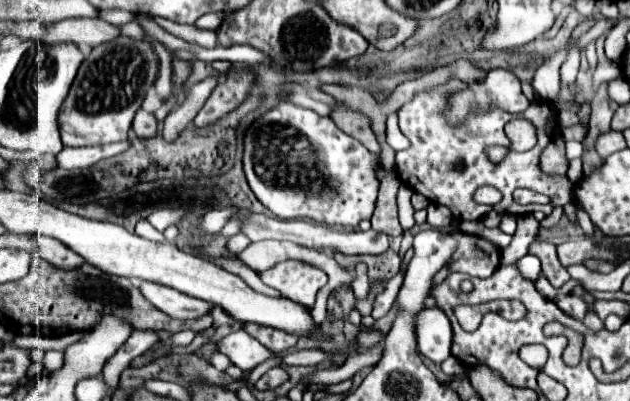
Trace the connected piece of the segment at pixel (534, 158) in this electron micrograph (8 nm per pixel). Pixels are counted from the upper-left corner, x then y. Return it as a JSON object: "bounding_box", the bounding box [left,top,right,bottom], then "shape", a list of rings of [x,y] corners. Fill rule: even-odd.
{"bounding_box":[395,76,573,220],"shape":[[[451,76],[445,84],[433,86],[427,90],[417,92],[407,104],[399,108],[399,128],[411,142],[407,150],[397,152],[395,158],[395,168],[399,178],[411,186],[415,192],[423,194],[427,200],[443,204],[451,208],[453,216],[459,220],[479,220],[483,218],[489,210],[497,210],[499,214],[531,214],[531,212],[545,212],[545,216],[551,214],[553,206],[565,206],[573,202],[573,186],[567,186],[567,180],[557,174],[547,174],[539,166],[539,156],[547,146],[547,108],[541,102],[531,104],[523,114],[513,116],[501,108],[493,108],[483,114],[471,114],[463,124],[451,126],[447,122],[447,98],[451,98],[457,92],[463,92],[467,82],[461,82],[457,76]],[[513,118],[525,118],[531,120],[533,126],[537,128],[537,144],[529,152],[515,152],[511,150],[503,162],[491,164],[485,156],[485,148],[493,144],[501,146],[511,146],[509,138],[503,132],[503,126],[513,120]],[[455,162],[463,162],[463,170],[455,172]],[[481,186],[493,186],[501,190],[503,200],[497,206],[485,206],[477,204],[473,194]],[[517,188],[529,188],[541,194],[547,194],[551,198],[551,204],[541,206],[541,204],[527,204],[519,206],[513,202],[513,190]]]}

